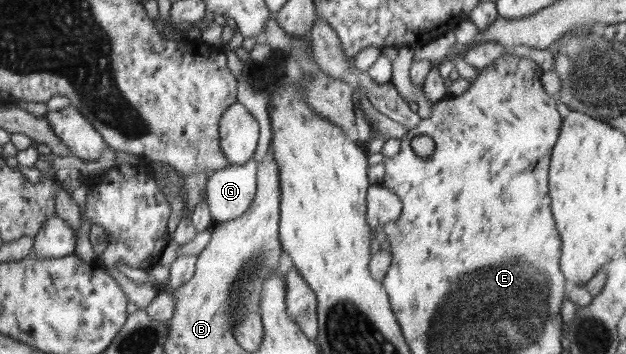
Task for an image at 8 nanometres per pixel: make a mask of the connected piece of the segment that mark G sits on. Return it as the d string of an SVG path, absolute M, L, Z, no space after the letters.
M257 162L230 164L207 178L205 201L215 223L224 223L248 211L257 195Z

